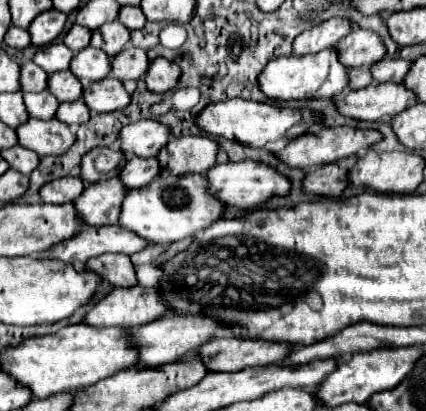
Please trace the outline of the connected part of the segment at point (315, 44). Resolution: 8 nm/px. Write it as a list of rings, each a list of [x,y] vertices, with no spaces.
[[[330,18],[322,20],[316,26],[308,28],[294,40],[294,52],[296,54],[316,54],[328,46],[334,46],[340,42],[346,34],[350,34],[354,28],[354,22],[348,18]]]

